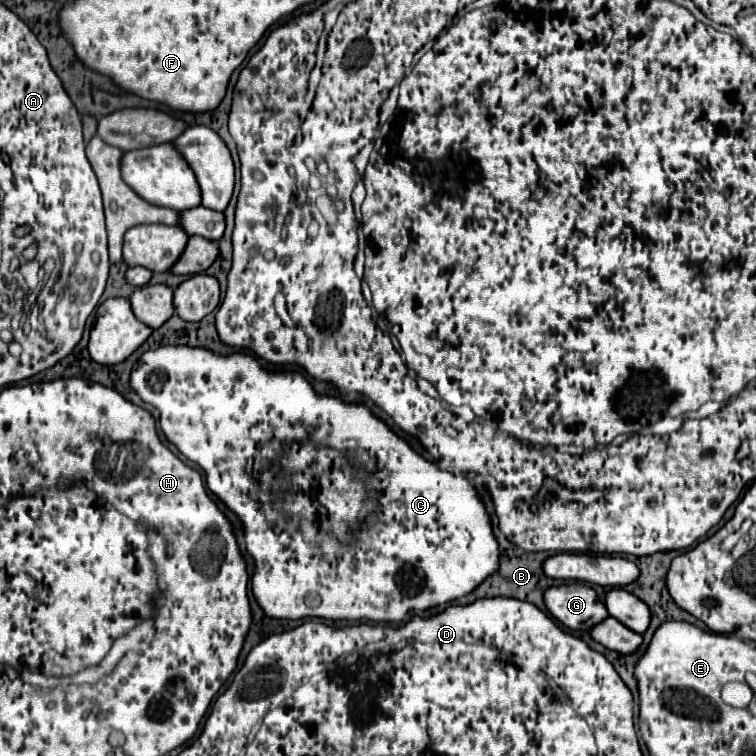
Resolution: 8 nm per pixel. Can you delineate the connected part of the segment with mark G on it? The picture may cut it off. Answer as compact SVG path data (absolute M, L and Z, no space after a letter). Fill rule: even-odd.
M570 583L544 591L544 605L568 629L590 629L608 617L598 593L586 583Z

